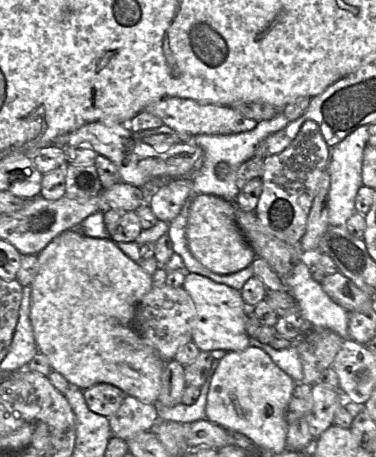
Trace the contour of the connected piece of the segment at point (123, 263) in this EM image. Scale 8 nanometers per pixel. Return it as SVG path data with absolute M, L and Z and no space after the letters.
M79 229L66 230L59 234L46 248L37 254L37 259L38 271L30 285L30 321L38 351L48 358L52 371L60 373L72 386L82 391L99 383L108 383L121 389L126 396L133 396L144 403L156 404L162 386L163 371L168 361L164 361L155 349L133 327L135 310L138 303L153 288L152 276L147 274L137 263L127 257L111 238L97 239L88 237Z

